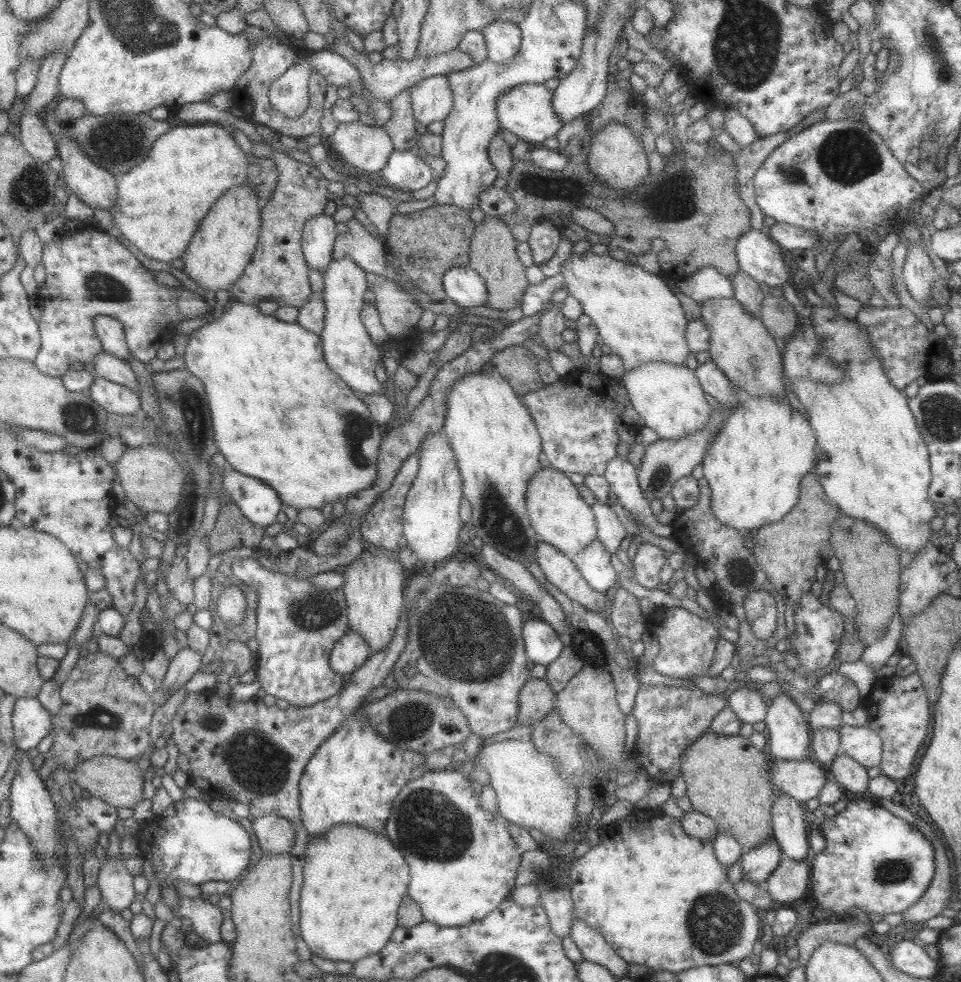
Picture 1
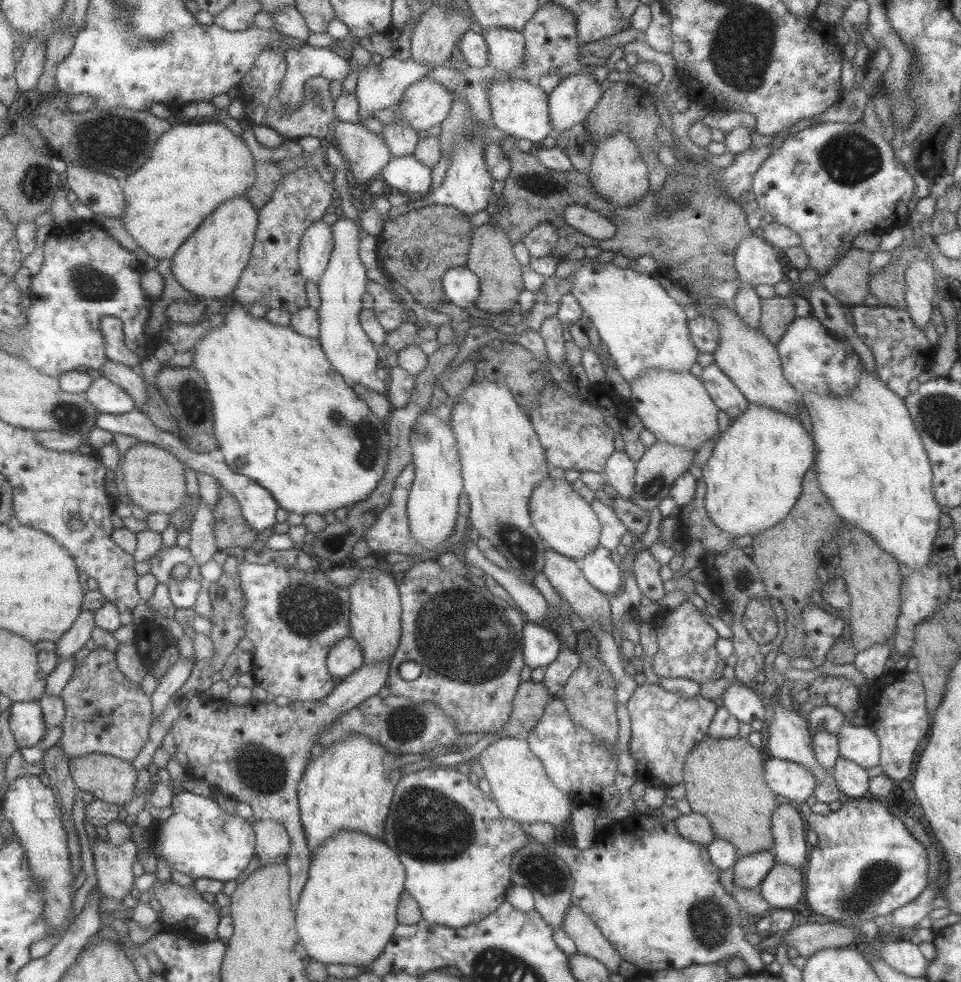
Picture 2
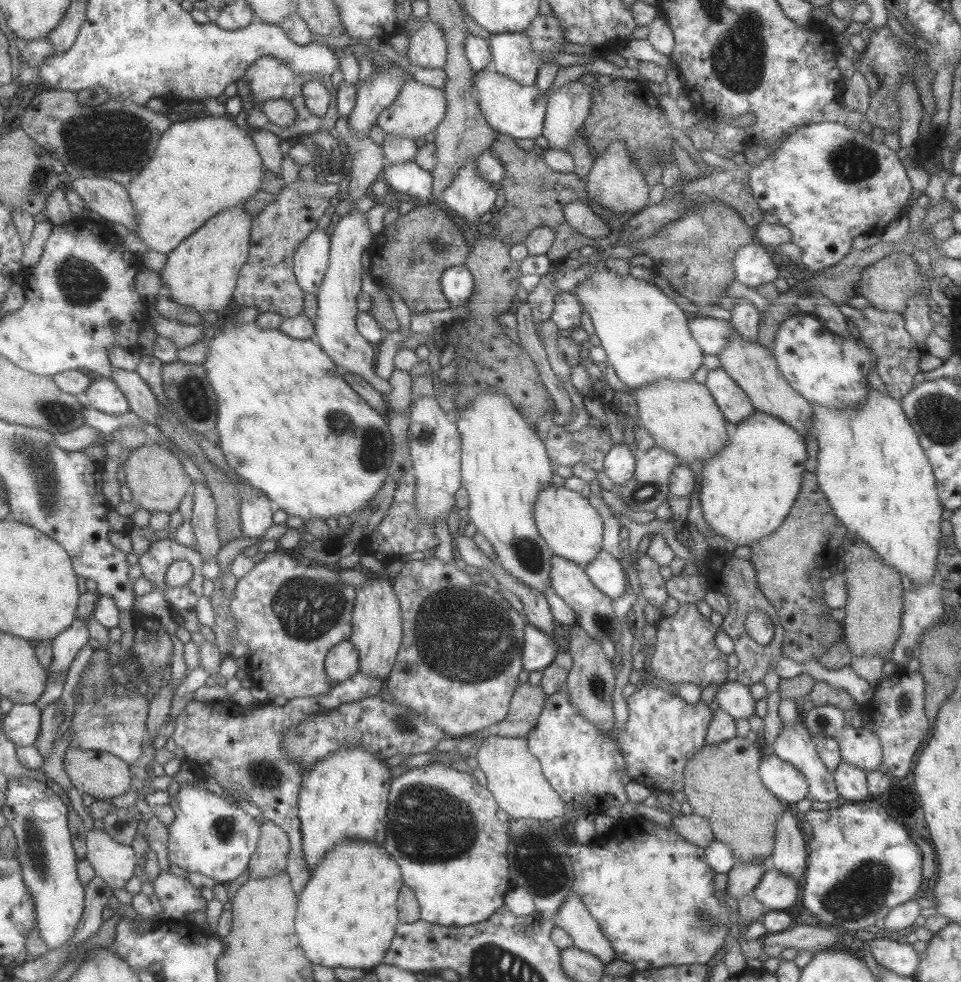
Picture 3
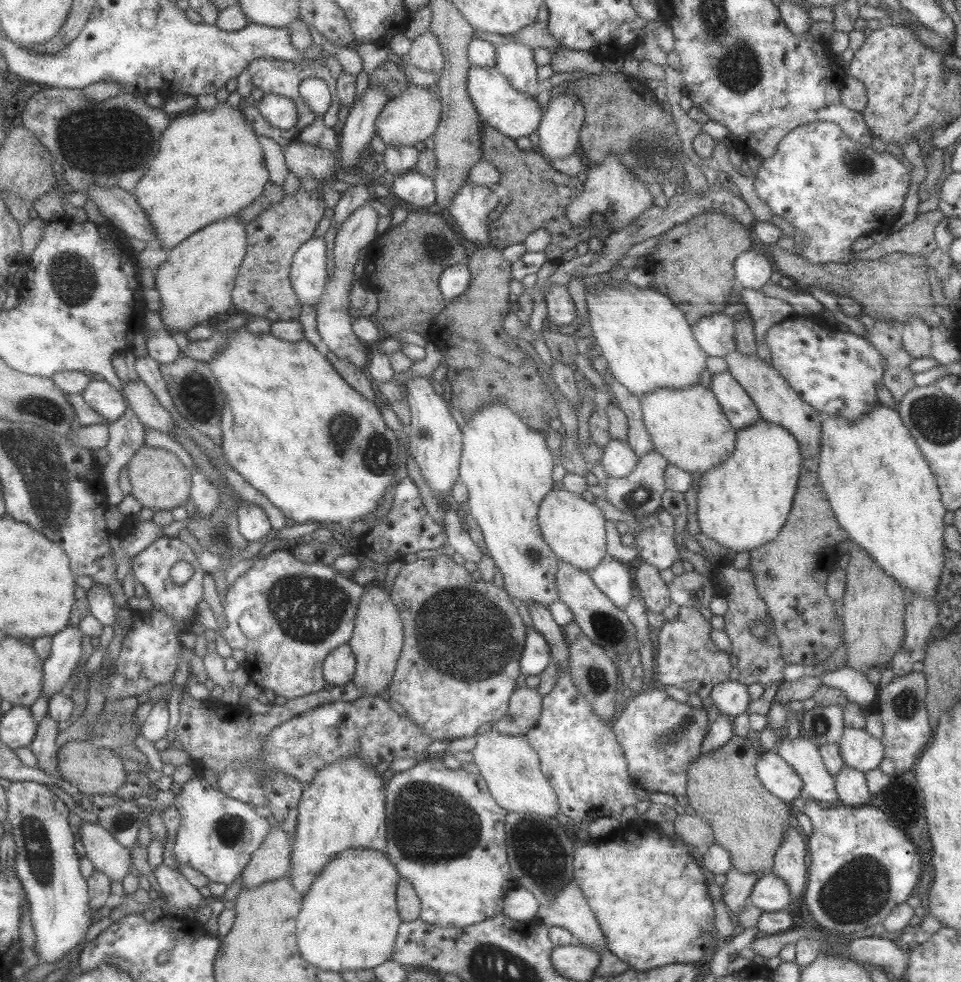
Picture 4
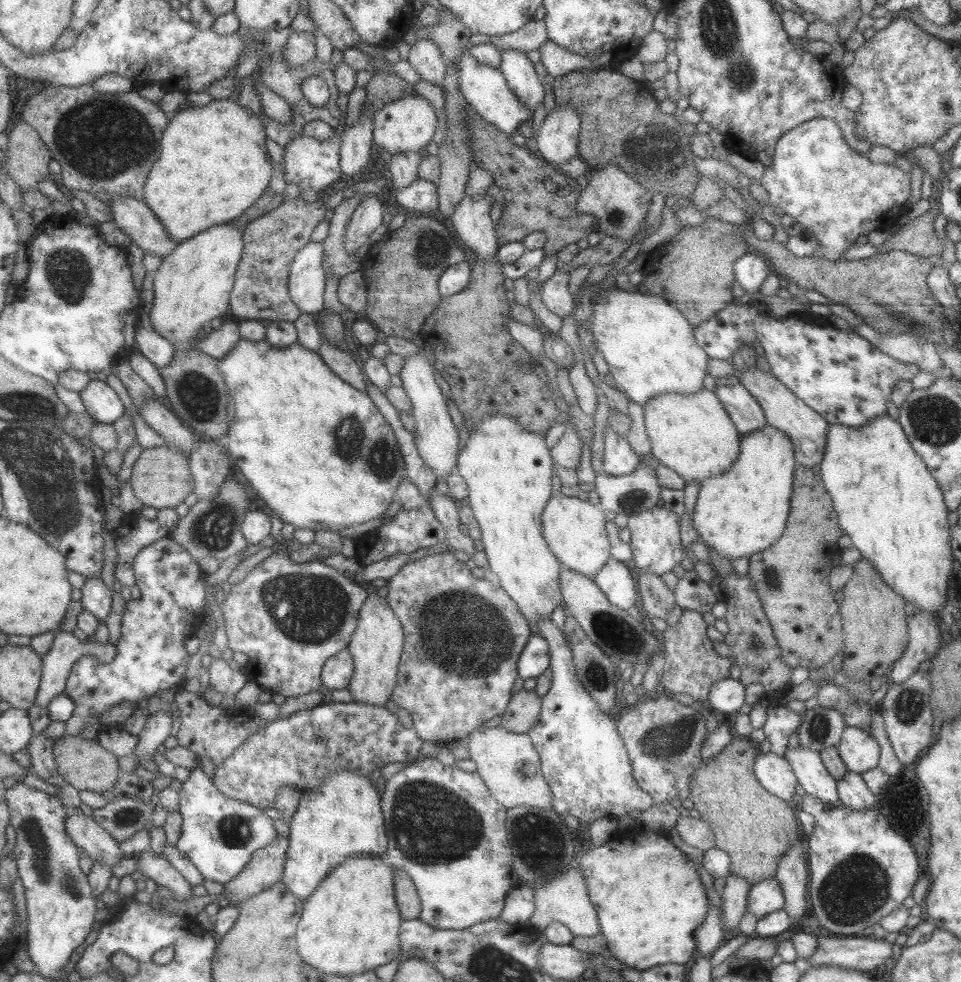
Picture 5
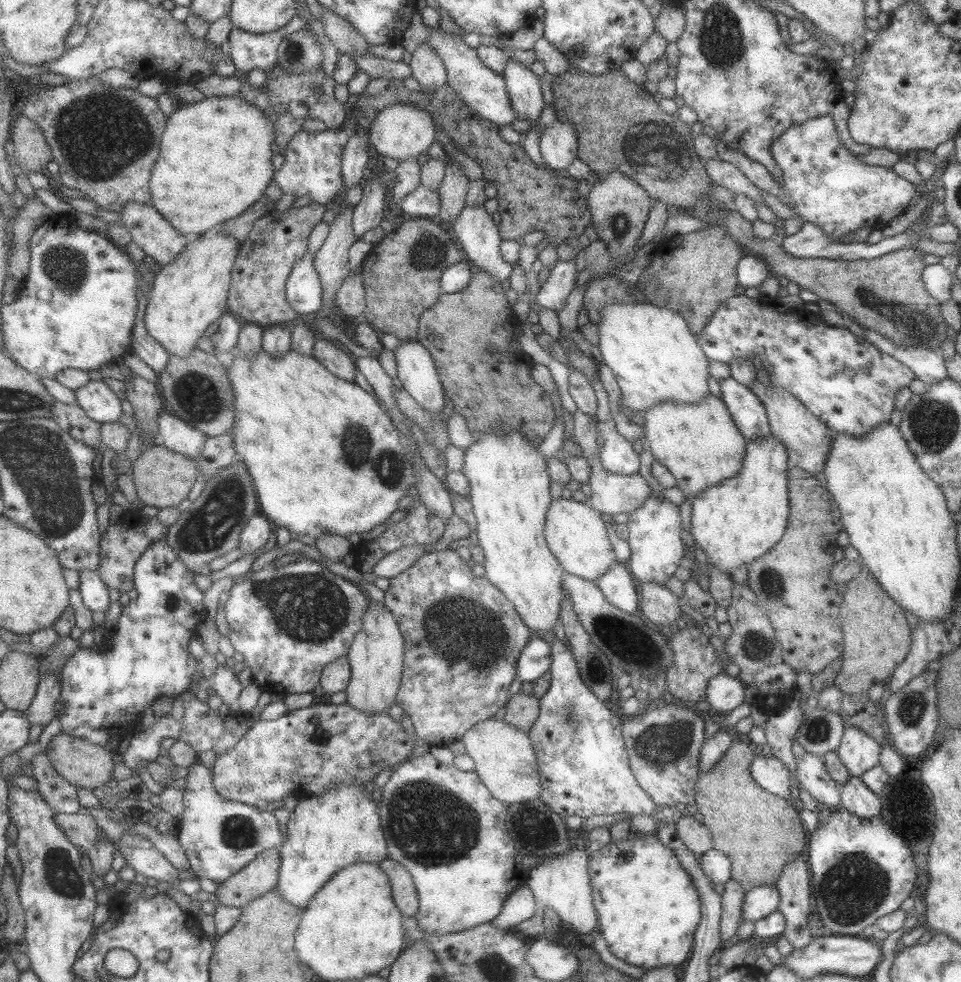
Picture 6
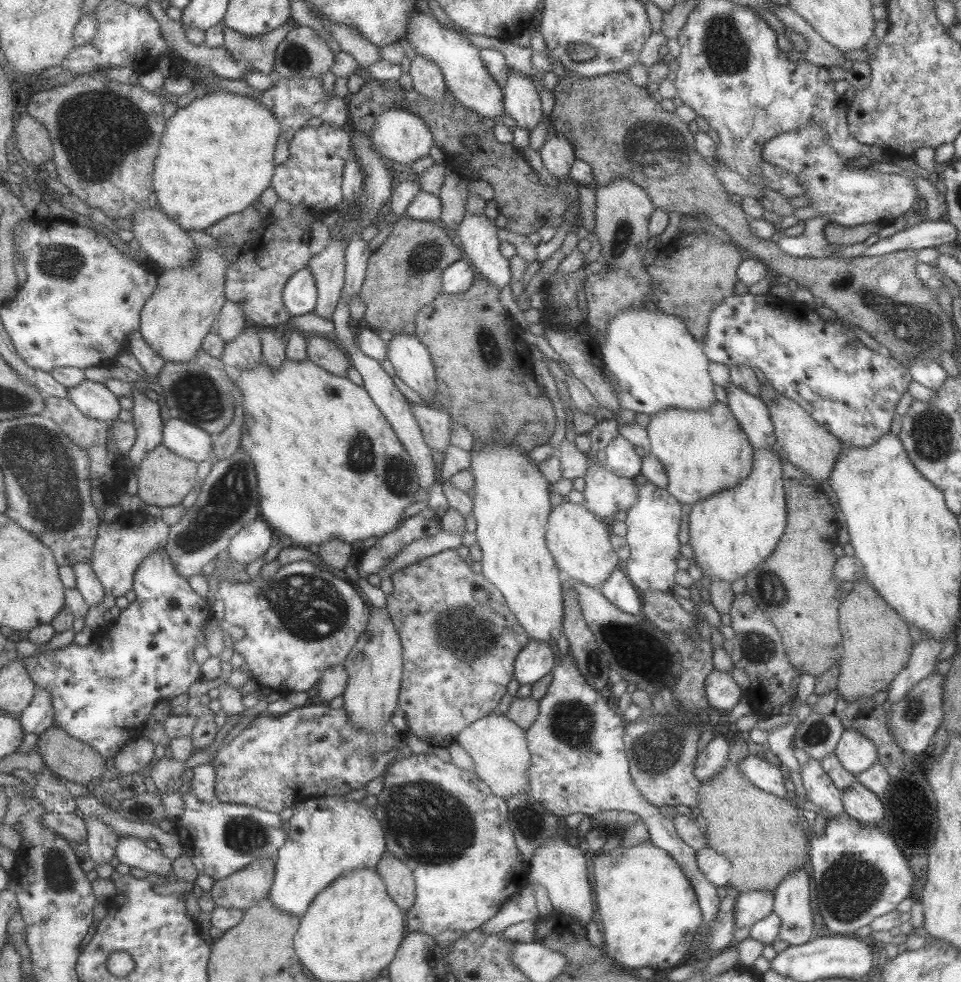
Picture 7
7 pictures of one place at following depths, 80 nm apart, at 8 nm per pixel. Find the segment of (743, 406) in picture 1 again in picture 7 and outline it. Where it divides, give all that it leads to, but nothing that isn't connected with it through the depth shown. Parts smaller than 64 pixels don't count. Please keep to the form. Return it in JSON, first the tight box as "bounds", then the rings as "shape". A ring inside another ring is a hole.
{"bounds":[687,448,786,582],"shape":[[[770,448],[754,450],[751,457],[751,473],[733,488],[722,490],[692,504],[687,515],[688,544],[691,546],[692,562],[701,569],[701,574],[709,580],[735,582],[750,570],[759,566],[774,550],[786,527],[786,502],[782,483],[781,461]]]}

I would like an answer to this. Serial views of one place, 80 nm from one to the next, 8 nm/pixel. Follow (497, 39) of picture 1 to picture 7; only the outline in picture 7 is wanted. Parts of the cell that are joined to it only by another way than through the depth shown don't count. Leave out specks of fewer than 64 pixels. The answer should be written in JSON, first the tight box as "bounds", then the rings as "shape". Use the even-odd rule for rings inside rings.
{"bounds":[502,68,542,131],"shape":[[[509,68],[502,88],[502,105],[504,112],[514,120],[515,127],[532,131],[542,117],[537,82]]]}

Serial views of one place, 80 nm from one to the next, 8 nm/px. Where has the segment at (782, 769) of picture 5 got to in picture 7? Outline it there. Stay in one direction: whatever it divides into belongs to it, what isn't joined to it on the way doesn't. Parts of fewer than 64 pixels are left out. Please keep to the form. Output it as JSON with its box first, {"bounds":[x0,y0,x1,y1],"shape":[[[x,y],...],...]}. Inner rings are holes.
{"bounds":[738,750,786,798],"shape":[[[757,750],[738,762],[738,773],[759,790],[786,798],[783,776],[779,766],[777,767],[777,765],[765,761]]]}

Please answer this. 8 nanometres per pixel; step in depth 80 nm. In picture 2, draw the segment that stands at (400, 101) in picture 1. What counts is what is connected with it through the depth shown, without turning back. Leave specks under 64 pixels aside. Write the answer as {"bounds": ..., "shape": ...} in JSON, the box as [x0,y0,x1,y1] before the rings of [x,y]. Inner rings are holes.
{"bounds":[381,118,419,158],"shape":[[[394,118],[389,124],[383,124],[381,135],[391,156],[395,158],[412,155],[419,141],[416,132],[409,124],[400,122],[400,118]]]}

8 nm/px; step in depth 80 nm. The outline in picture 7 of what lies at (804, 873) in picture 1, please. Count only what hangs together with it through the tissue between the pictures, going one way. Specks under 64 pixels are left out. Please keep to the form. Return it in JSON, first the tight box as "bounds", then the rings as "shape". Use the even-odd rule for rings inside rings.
{"bounds":[734,892,772,927],"shape":[[[772,892],[739,893],[734,900],[734,927],[751,926],[772,912]]]}

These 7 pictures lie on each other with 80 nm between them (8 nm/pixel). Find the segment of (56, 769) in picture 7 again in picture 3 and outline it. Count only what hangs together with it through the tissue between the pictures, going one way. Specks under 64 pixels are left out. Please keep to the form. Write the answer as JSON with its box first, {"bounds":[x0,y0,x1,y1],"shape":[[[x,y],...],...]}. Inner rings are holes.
{"bounds":[63,747,129,801],"shape":[[[67,747],[63,755],[63,768],[69,780],[79,793],[89,794],[95,799],[112,801],[129,789],[129,767],[114,754],[102,750],[85,750]]]}

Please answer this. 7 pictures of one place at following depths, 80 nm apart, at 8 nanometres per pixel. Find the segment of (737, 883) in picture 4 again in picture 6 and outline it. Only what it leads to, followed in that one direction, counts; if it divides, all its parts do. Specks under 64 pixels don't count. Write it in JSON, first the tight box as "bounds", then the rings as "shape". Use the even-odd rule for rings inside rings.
{"bounds":[718,881,746,946],"shape":[[[734,881],[725,883],[720,903],[720,921],[718,926],[719,941],[723,946],[729,945],[734,939],[737,927],[742,920],[741,905],[746,890]]]}

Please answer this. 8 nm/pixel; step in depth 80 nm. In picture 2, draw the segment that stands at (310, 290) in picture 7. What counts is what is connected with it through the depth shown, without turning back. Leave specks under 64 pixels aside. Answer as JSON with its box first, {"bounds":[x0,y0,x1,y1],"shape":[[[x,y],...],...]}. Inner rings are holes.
{"bounds":[296,221,333,282],"shape":[[[323,221],[313,222],[305,229],[296,257],[298,271],[306,282],[319,282],[330,259],[333,243],[331,227]]]}

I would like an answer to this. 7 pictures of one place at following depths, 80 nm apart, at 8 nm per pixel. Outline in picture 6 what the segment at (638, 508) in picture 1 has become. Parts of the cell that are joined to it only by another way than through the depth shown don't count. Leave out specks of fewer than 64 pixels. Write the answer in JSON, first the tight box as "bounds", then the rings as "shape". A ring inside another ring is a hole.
{"bounds":[596,420,639,475],"shape":[[[613,420],[597,421],[596,428],[605,439],[597,455],[603,469],[615,475],[636,474],[639,469],[638,453],[631,446],[632,442],[625,440],[615,430]]]}

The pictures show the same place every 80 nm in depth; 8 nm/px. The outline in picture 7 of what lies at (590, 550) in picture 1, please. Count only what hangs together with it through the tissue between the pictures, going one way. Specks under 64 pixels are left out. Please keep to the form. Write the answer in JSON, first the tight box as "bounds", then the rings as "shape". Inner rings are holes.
{"bounds":[599,565,642,615],"shape":[[[622,565],[611,572],[599,589],[606,600],[618,610],[631,615],[638,615],[642,611],[641,593],[635,590]]]}

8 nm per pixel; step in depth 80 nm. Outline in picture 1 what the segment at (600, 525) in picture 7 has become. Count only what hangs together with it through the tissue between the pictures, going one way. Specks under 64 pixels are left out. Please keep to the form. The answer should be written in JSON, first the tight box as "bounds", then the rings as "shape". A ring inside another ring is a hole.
{"bounds":[525,468,596,556],"shape":[[[541,468],[527,483],[525,506],[530,525],[541,541],[570,556],[583,550],[596,538],[596,524],[591,507],[579,496],[568,476],[553,468]]]}

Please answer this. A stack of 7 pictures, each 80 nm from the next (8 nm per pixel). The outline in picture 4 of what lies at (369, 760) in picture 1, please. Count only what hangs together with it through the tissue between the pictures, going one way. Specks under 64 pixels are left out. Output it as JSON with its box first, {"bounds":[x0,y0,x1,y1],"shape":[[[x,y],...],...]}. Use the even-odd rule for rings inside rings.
{"bounds":[286,755,386,894],"shape":[[[357,755],[328,764],[311,782],[303,784],[295,838],[291,839],[290,868],[286,874],[298,893],[305,894],[323,866],[339,852],[349,849],[383,852],[386,844],[384,788],[380,774]]]}

